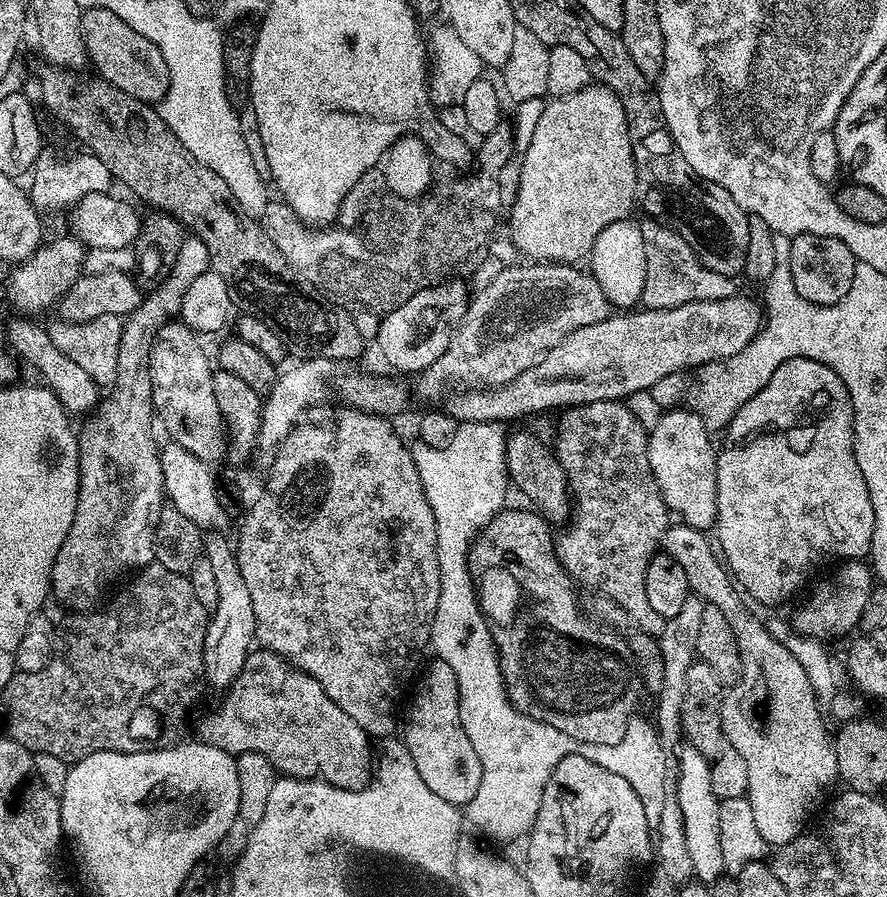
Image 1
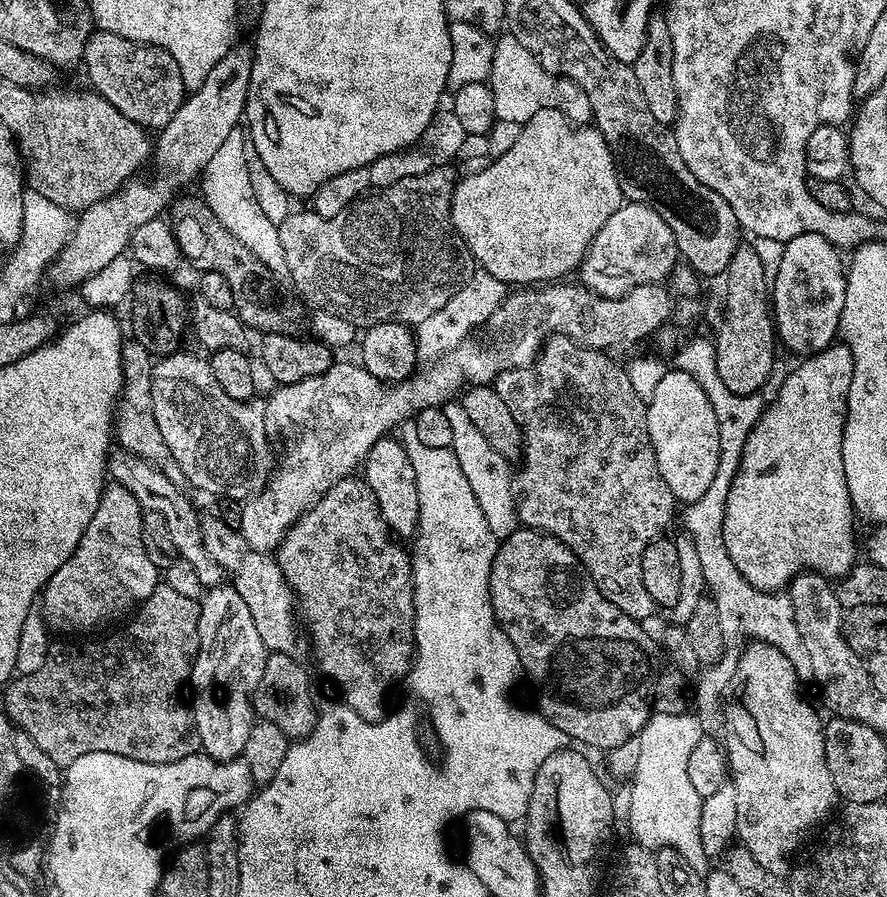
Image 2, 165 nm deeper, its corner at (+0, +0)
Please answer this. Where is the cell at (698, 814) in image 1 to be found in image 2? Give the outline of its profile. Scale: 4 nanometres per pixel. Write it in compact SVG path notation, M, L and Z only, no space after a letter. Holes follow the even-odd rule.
M692 712L682 714L651 713L646 726L636 738L637 758L630 777L630 802L628 804L628 826L634 834L633 839L644 848L672 848L678 850L682 858L696 870L705 873L710 858L705 854L701 842L701 806L703 797L691 785L686 771L689 756L694 747L704 739L706 730L701 726L700 717Z

